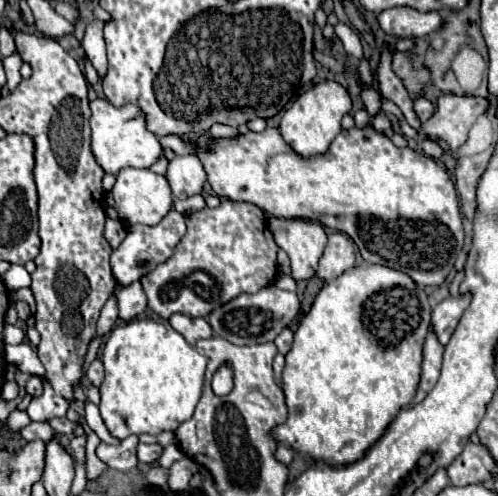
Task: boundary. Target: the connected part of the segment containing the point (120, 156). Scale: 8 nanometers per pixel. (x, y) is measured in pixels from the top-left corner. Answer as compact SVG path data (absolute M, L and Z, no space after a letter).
M105 99L91 101L91 131L93 155L105 173L119 173L123 167L151 167L163 153L159 137L147 129L145 115L139 105L113 107Z

